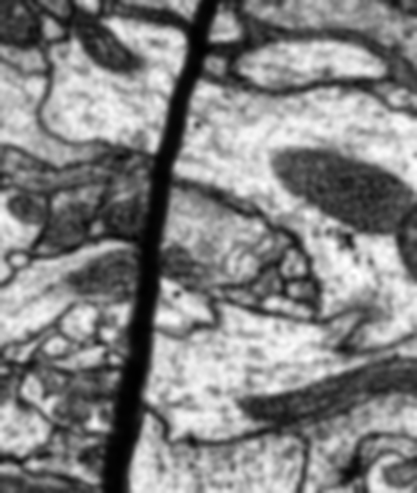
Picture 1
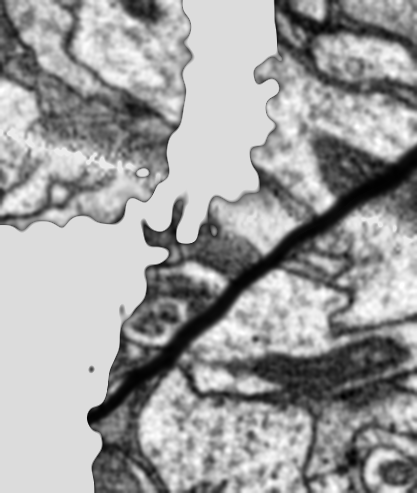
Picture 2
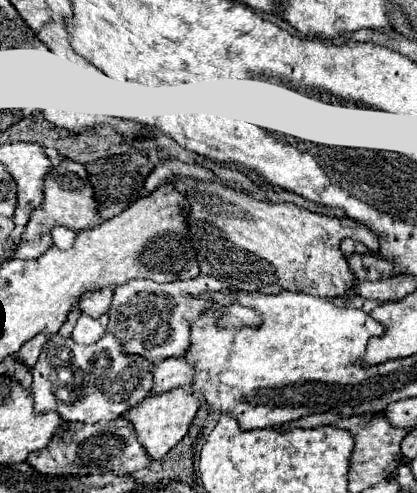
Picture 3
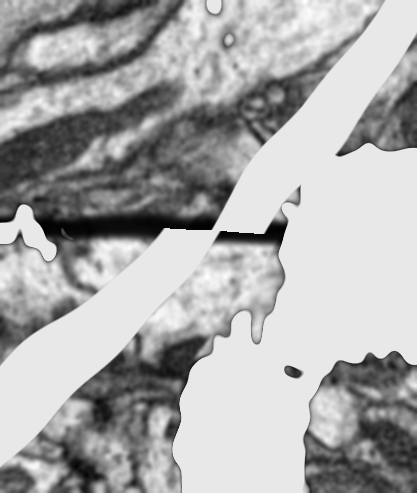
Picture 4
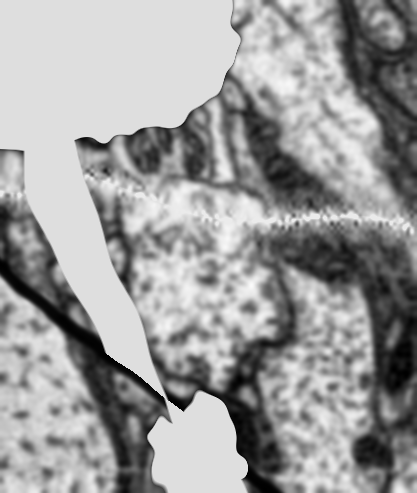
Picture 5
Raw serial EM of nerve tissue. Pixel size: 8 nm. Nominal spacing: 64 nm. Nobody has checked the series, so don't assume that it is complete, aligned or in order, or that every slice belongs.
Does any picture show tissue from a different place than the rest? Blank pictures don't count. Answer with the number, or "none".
5

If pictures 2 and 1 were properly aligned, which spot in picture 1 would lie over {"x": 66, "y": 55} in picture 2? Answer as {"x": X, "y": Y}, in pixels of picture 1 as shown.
{"x": 30, "y": 124}

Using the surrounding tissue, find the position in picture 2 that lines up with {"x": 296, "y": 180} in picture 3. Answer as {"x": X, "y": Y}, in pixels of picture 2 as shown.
{"x": 285, "y": 170}

